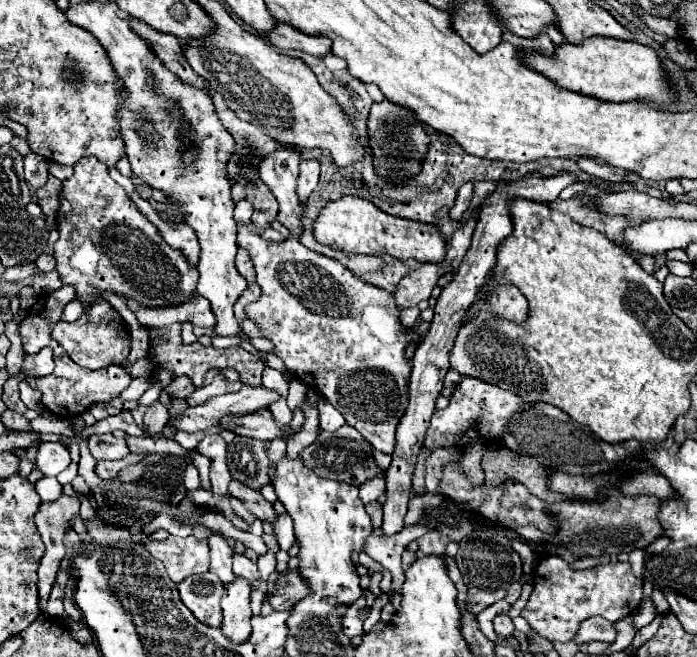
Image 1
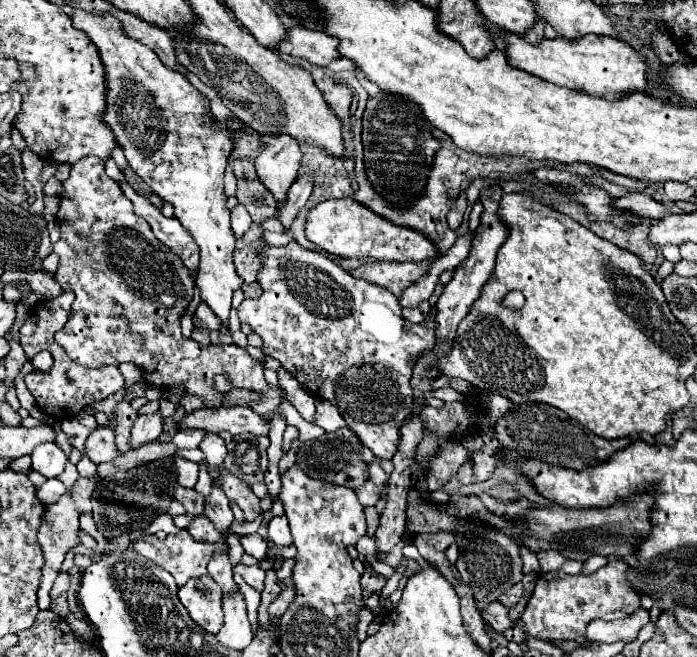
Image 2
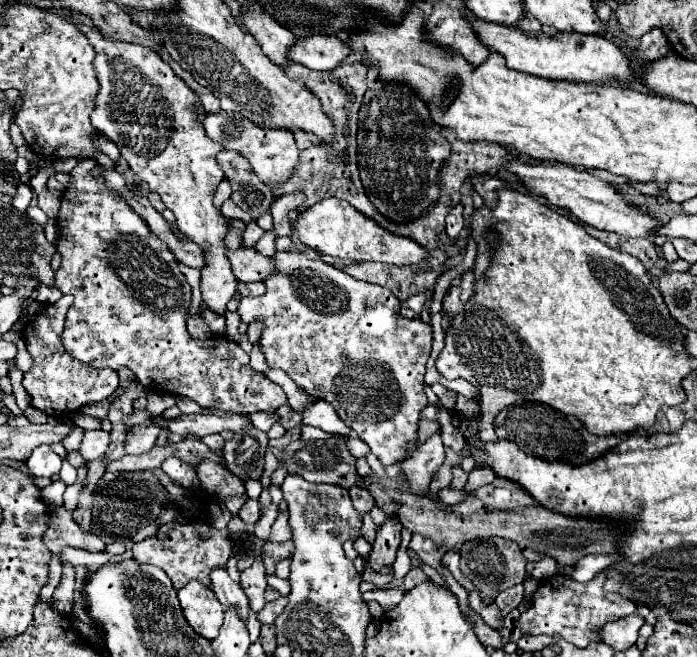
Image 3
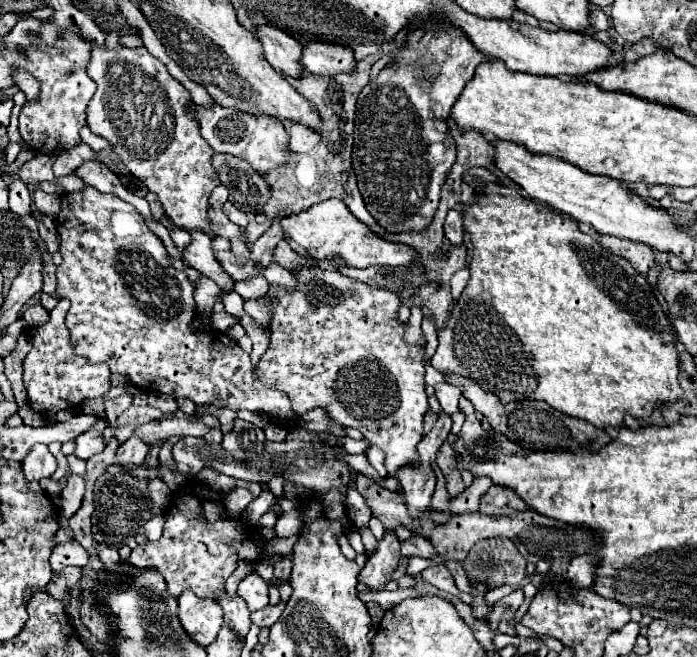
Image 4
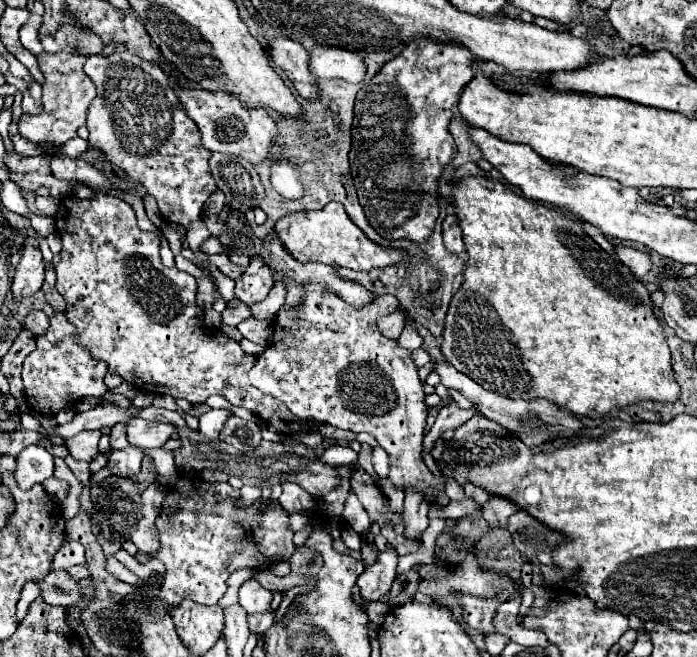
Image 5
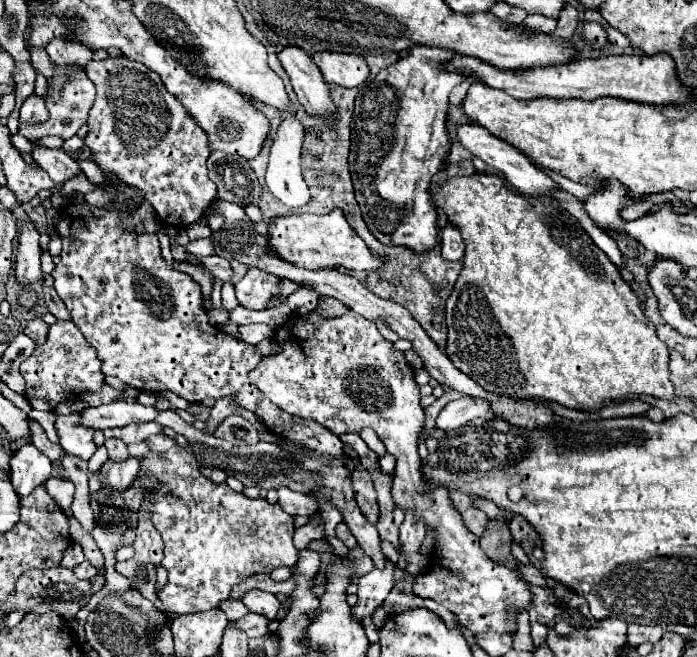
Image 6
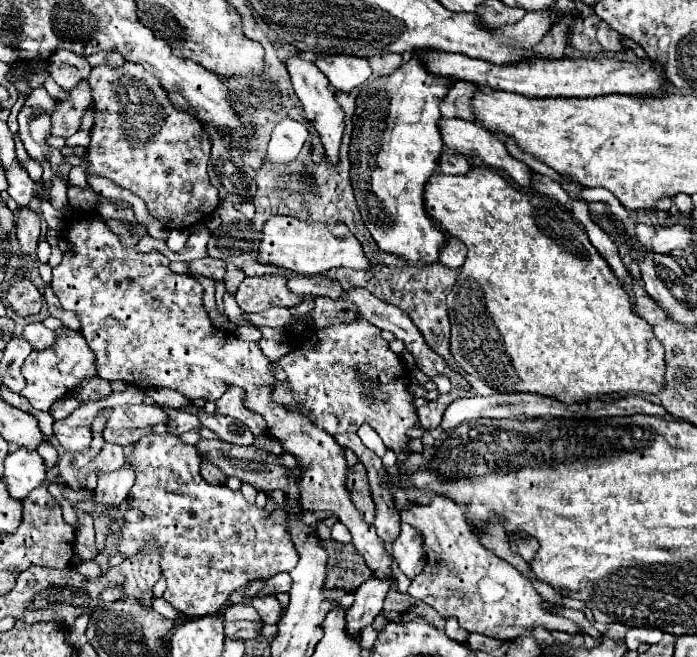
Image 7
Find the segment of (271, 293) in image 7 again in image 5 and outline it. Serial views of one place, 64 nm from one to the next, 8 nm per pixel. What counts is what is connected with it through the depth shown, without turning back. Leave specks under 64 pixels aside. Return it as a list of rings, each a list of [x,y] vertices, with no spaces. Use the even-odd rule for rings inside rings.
[[[252,258],[246,272],[236,280],[236,298],[246,306],[262,302],[274,286],[272,270],[260,260]]]

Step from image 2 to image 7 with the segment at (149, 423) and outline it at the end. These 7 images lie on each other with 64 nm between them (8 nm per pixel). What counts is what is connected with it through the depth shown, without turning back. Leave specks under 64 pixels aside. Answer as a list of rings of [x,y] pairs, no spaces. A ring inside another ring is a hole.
[[[122,466],[120,470],[110,474],[100,474],[94,502],[106,506],[120,506],[122,500],[128,498],[132,484],[134,484],[134,472],[130,466]]]

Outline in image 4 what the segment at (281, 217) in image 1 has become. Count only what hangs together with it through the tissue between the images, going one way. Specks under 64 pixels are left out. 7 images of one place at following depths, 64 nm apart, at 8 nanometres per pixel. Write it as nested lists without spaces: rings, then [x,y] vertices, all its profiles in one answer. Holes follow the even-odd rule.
[[[212,104],[210,108],[194,106],[196,120],[200,124],[200,134],[210,144],[214,152],[226,152],[238,156],[252,164],[256,172],[268,172],[276,166],[286,164],[288,156],[288,132],[284,130],[280,120],[272,120],[272,116],[252,116],[238,108],[224,108],[220,104]]]

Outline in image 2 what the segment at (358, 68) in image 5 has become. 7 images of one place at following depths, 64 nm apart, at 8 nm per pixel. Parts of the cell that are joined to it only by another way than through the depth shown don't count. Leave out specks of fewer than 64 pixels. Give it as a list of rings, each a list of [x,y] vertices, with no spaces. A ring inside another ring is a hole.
[[[308,28],[288,30],[288,38],[280,44],[280,52],[304,58],[316,66],[328,66],[332,60],[338,60],[338,40],[326,32],[316,32]]]

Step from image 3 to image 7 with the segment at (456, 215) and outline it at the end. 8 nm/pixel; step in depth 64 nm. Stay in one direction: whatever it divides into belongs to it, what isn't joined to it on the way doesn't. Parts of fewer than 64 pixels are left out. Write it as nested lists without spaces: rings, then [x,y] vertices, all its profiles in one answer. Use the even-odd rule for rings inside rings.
[[[448,238],[448,244],[442,248],[440,252],[440,262],[448,268],[454,268],[454,270],[460,270],[462,264],[466,260],[466,248],[460,240],[454,240],[454,238]]]

